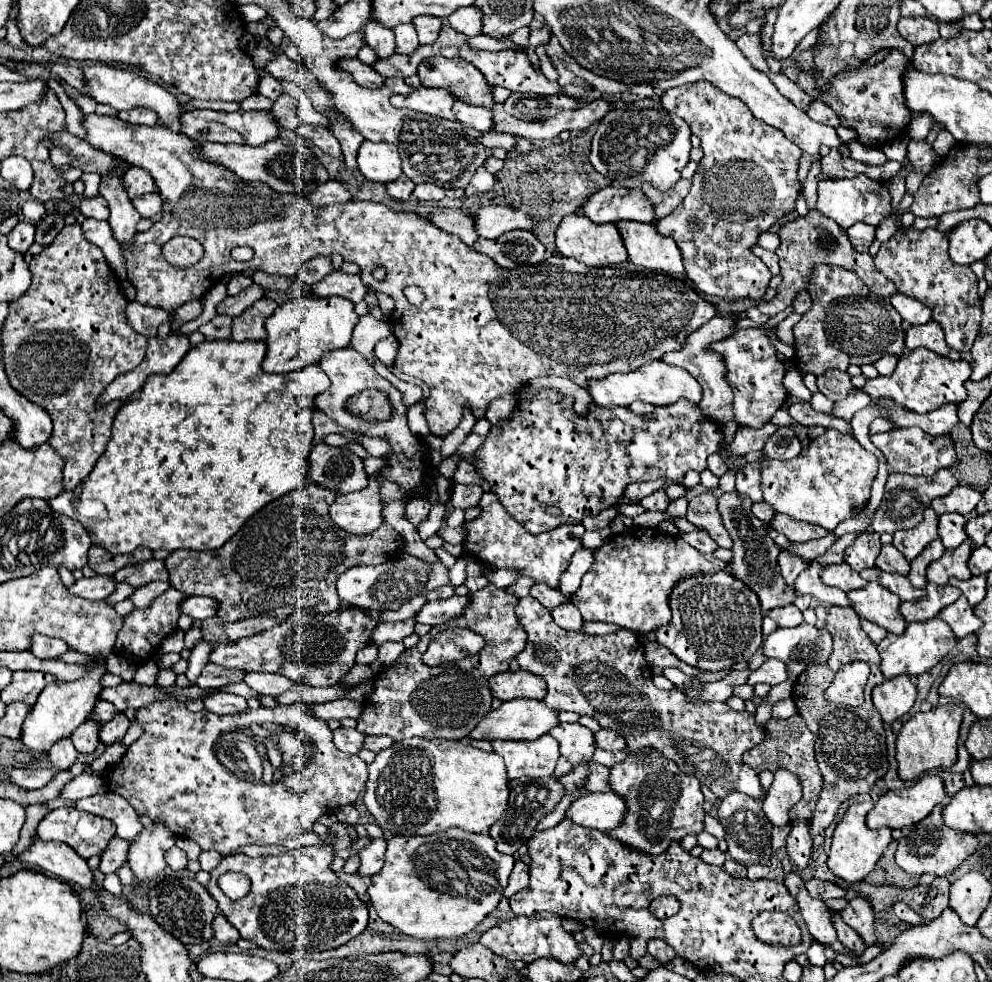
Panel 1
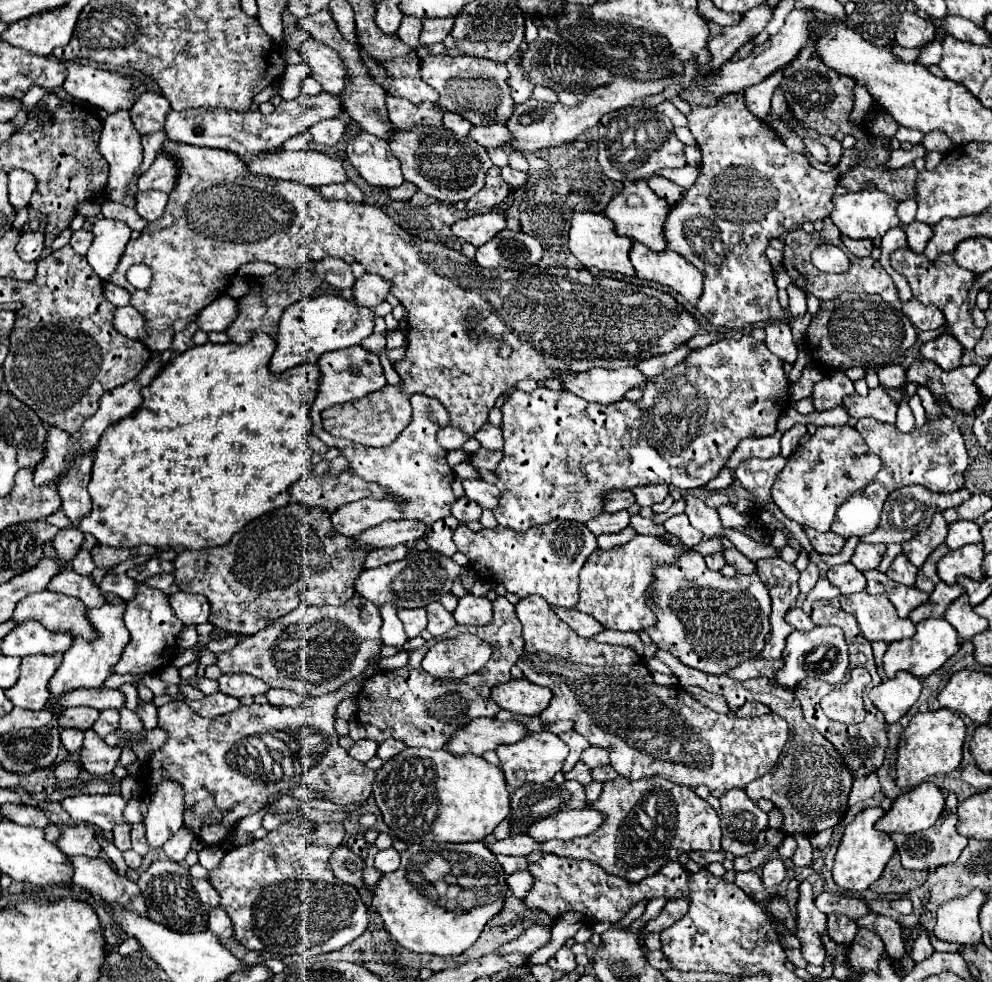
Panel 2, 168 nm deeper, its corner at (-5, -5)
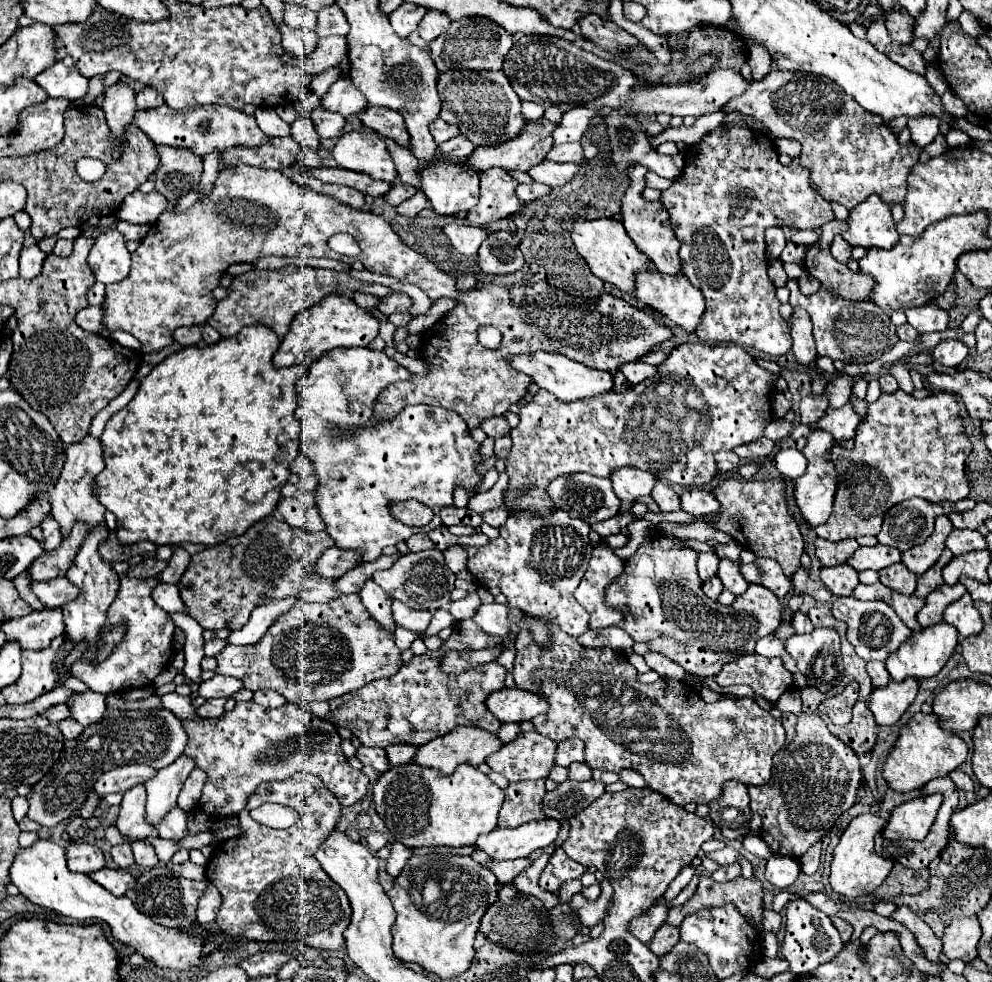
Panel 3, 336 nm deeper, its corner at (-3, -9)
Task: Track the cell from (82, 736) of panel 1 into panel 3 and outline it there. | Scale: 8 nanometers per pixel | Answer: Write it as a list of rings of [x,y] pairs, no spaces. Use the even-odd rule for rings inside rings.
[[[126,764],[122,768],[114,768],[110,772],[104,772],[96,784],[94,790],[100,796],[106,796],[110,792],[118,792],[124,794],[126,790],[130,790],[134,784],[144,784],[146,780],[154,778],[158,774],[158,770],[146,766],[146,764]]]

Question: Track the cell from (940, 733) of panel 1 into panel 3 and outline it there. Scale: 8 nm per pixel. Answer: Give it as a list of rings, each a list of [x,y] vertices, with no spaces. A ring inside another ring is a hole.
[[[914,714],[910,722],[900,730],[900,736],[886,756],[882,776],[886,784],[896,790],[896,792],[912,792],[920,790],[926,782],[948,776],[948,772],[956,770],[968,756],[968,746],[966,742],[954,734],[954,732],[944,732],[940,728],[940,720],[936,714]]]

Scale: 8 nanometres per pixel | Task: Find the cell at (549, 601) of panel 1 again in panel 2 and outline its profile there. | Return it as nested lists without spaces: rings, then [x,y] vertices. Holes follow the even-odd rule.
[[[550,606],[556,616],[560,616],[560,620],[564,620],[578,636],[584,636],[584,638],[592,638],[596,632],[602,630],[602,624],[598,624],[592,616],[588,614],[582,614],[578,612],[576,608],[556,608],[556,606]]]

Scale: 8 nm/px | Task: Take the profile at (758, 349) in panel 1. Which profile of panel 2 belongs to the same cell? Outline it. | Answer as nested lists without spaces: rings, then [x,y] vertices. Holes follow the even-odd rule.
[[[744,334],[738,340],[736,338],[724,338],[724,340],[718,340],[710,346],[706,346],[706,348],[698,348],[676,368],[670,368],[670,370],[662,372],[660,376],[652,378],[652,382],[648,382],[648,386],[644,388],[644,394],[658,394],[658,410],[654,410],[654,408],[648,410],[648,408],[644,408],[644,404],[628,402],[628,400],[620,400],[620,402],[614,402],[614,404],[586,402],[586,400],[578,398],[576,394],[572,394],[568,390],[554,392],[554,390],[548,390],[546,386],[540,386],[534,392],[514,390],[502,406],[504,456],[494,470],[494,476],[498,478],[496,486],[500,490],[500,500],[498,500],[498,506],[494,508],[494,516],[496,516],[500,526],[512,528],[514,532],[526,532],[532,526],[548,524],[552,520],[578,520],[578,522],[586,524],[588,520],[592,520],[592,518],[596,518],[598,514],[604,512],[606,496],[612,490],[632,490],[636,486],[646,486],[646,484],[678,484],[678,488],[682,488],[682,490],[702,488],[708,480],[718,476],[718,472],[724,468],[730,452],[744,438],[760,438],[760,436],[770,436],[772,432],[776,432],[776,422],[784,414],[784,410],[788,408],[788,398],[790,398],[788,388],[790,388],[790,384],[786,380],[782,360],[776,358],[772,352],[768,352],[768,346],[762,340],[756,340],[754,336]],[[662,394],[670,394],[670,402],[662,402]]]

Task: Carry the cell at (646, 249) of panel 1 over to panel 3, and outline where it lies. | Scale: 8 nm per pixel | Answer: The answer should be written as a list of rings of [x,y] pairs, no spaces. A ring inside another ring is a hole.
[[[648,270],[642,276],[638,274],[634,296],[644,304],[644,308],[660,312],[664,318],[668,318],[678,328],[682,328],[686,334],[696,332],[696,328],[702,320],[704,308],[706,308],[702,292],[696,286],[692,286],[684,274],[682,276],[666,276],[666,274],[660,274],[658,270]]]

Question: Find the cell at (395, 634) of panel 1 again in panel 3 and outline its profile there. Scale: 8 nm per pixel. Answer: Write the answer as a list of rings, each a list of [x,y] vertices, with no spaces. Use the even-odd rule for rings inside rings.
[[[394,600],[392,602],[392,616],[398,624],[402,624],[404,628],[410,628],[410,630],[426,630],[426,626],[430,624],[430,618],[432,614],[426,612],[426,610],[414,610],[414,608],[408,608],[406,604]]]

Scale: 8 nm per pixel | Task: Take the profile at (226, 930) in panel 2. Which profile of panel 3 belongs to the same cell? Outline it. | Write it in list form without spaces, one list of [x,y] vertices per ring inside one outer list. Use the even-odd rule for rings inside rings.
[[[206,882],[206,892],[202,894],[202,898],[198,900],[198,910],[196,910],[196,916],[198,916],[198,922],[208,926],[216,920],[216,914],[218,914],[218,908],[222,904],[222,896],[220,892],[214,888],[214,884],[208,884]]]

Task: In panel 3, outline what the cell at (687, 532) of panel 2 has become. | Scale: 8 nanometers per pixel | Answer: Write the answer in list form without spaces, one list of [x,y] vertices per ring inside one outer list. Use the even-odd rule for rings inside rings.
[[[700,554],[700,560],[698,560],[698,574],[700,574],[702,584],[704,584],[706,580],[710,580],[710,578],[716,576],[718,564],[720,564],[720,560],[718,560],[714,554]]]

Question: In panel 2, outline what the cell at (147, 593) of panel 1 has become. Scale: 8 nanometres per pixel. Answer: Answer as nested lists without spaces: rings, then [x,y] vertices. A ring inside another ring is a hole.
[[[160,574],[160,576],[152,576],[150,580],[146,580],[144,584],[148,584],[148,588],[156,588],[164,594],[176,594],[178,586],[174,584],[174,576],[172,574]]]

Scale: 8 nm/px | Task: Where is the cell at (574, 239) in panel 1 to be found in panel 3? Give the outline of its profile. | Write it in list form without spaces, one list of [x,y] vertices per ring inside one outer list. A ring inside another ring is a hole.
[[[598,218],[598,220],[576,222],[572,230],[572,240],[578,254],[590,266],[592,274],[604,282],[614,284],[618,290],[626,294],[634,292],[636,276],[650,268],[650,260],[632,244],[630,236],[624,230],[624,224],[618,218]]]

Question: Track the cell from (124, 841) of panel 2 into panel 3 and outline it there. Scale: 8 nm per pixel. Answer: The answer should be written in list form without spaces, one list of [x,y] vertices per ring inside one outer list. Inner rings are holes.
[[[142,784],[134,786],[124,794],[124,800],[120,804],[120,816],[118,816],[118,830],[128,838],[142,838],[142,836],[158,836],[156,829],[146,824],[146,790]]]

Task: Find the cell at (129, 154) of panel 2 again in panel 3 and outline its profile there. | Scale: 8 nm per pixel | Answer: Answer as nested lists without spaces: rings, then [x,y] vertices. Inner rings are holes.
[[[116,82],[110,88],[106,88],[106,92],[104,92],[102,110],[106,114],[106,120],[112,128],[112,132],[118,138],[122,138],[124,128],[128,124],[132,124],[132,116],[136,112],[134,96],[136,96],[136,92],[126,82]]]

